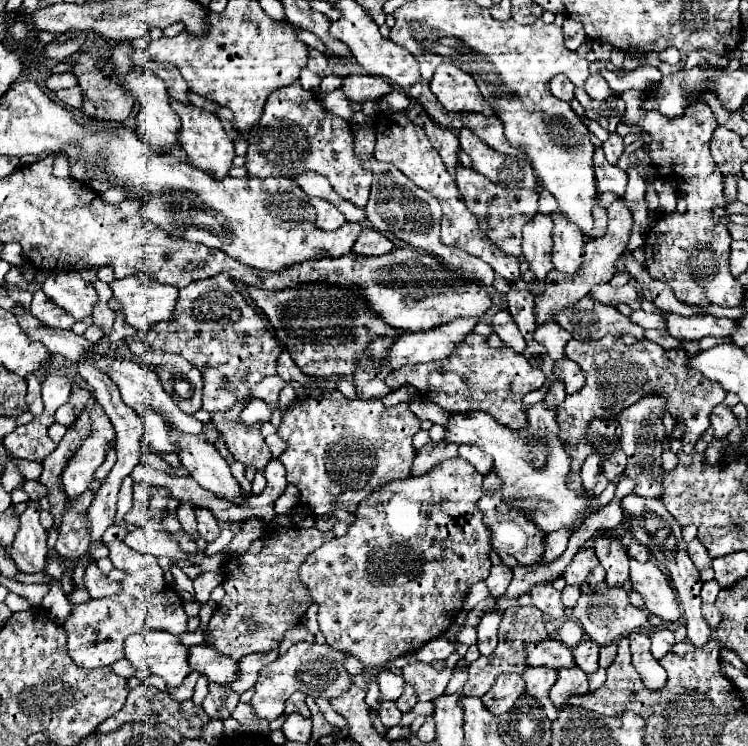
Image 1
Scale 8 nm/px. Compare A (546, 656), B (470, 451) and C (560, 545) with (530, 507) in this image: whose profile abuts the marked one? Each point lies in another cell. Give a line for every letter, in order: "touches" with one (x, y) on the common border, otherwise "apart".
A: apart
B: touches (482, 451)
C: touches (559, 530)

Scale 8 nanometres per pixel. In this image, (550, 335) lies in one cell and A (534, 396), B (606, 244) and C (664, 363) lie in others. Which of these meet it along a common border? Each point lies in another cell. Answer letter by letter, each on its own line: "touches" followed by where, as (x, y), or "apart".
A: apart
B: touches (545, 324)
C: touches (565, 347)

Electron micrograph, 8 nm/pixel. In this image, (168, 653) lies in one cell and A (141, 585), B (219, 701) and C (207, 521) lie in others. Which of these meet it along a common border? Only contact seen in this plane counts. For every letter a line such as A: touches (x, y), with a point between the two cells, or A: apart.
A: touches (145, 630)
B: apart
C: apart

